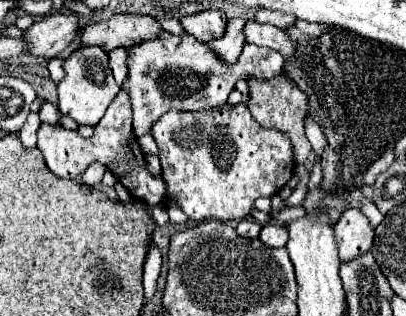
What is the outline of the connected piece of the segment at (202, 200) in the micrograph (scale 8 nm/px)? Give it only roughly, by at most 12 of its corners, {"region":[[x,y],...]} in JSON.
{"region":[[245,103],[169,111],[151,133],[193,221],[247,219],[295,173]]}

